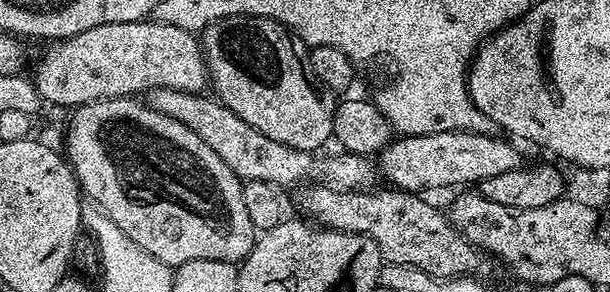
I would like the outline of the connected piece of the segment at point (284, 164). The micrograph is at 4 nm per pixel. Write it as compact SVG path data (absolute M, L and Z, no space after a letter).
M171 87L152 90L151 104L159 115L171 115L171 119L179 119L183 127L191 127L231 171L240 177L242 182L262 181L274 187L281 185L304 186L306 183L326 185L332 189L374 188L373 180L378 180L379 173L374 162L368 156L359 153L338 152L338 157L317 157L316 152L299 151L295 147L287 147L283 143L275 143L275 139L267 139L263 131L251 127L251 123L243 123L235 111L228 109L217 100L216 96L205 93L188 93L175 91Z

